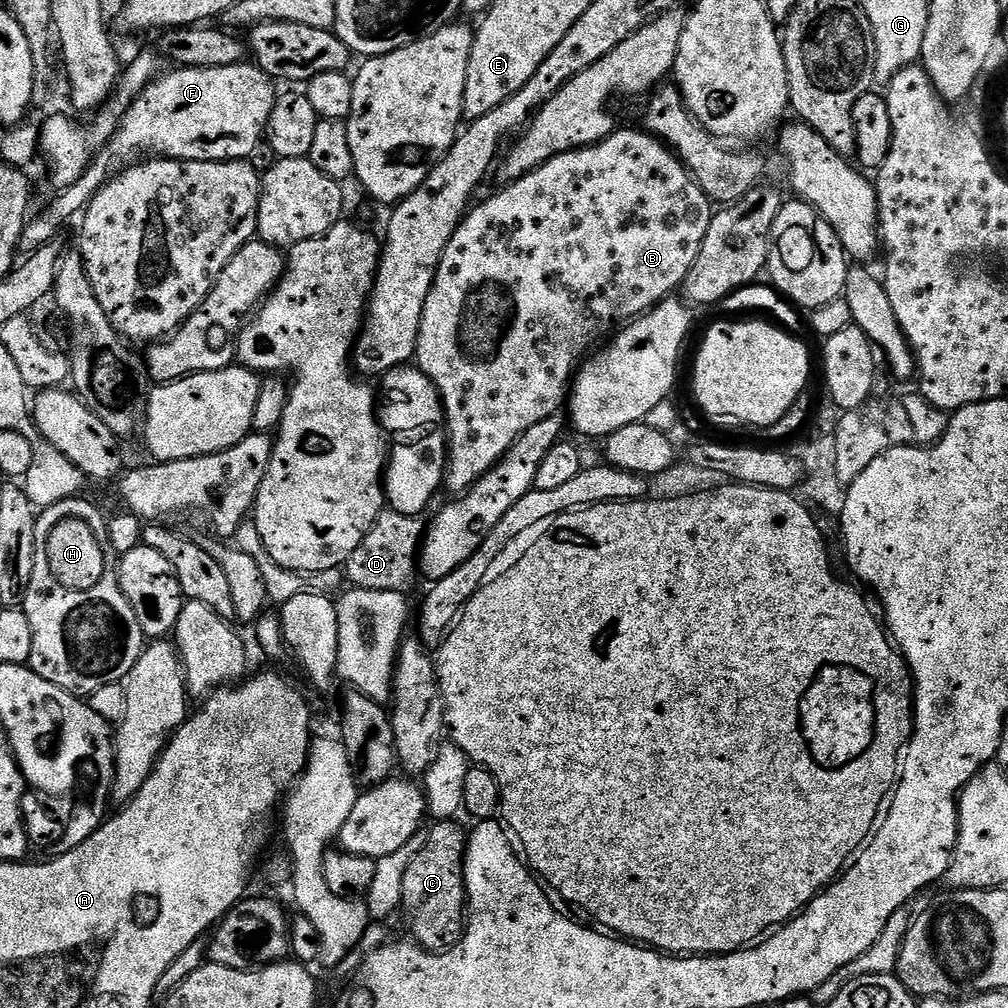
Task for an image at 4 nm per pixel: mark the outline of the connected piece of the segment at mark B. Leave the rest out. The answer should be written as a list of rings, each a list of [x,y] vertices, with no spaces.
[[[623,128],[602,142],[550,158],[533,172],[526,173],[521,180],[505,183],[501,192],[494,193],[480,205],[477,203],[469,211],[442,254],[430,298],[426,298],[426,310],[422,310],[422,326],[414,360],[420,371],[428,375],[430,382],[434,382],[444,404],[448,437],[444,484],[450,491],[456,492],[452,494],[463,494],[474,487],[495,464],[499,464],[501,458],[512,449],[516,439],[526,434],[530,426],[557,415],[561,411],[560,407],[563,404],[565,407],[569,399],[570,385],[585,357],[597,346],[603,345],[621,326],[669,299],[675,293],[672,291],[675,288],[677,291],[683,285],[702,250],[703,239],[706,238],[714,215],[713,201],[700,189],[696,179],[688,173],[687,166],[664,141],[657,140],[643,130],[635,132],[632,128]]]

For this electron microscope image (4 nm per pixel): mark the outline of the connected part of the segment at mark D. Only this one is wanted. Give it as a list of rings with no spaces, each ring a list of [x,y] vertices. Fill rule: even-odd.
[[[386,508],[380,512],[366,538],[350,556],[344,567],[353,587],[378,590],[379,592],[401,591],[416,570],[419,547],[423,541],[426,524],[421,517],[404,515]]]

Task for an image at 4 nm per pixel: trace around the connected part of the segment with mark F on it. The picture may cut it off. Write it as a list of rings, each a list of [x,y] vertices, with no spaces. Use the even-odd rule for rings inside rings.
[[[241,62],[238,64],[231,64],[230,66],[222,66],[221,68],[185,68],[183,66],[177,67],[176,72],[172,72],[169,76],[161,75],[159,78],[156,78],[148,85],[148,88],[145,89],[143,93],[136,100],[133,101],[131,107],[129,107],[128,112],[125,113],[124,119],[120,122],[120,126],[117,129],[115,135],[113,135],[108,144],[102,148],[97,155],[93,158],[92,164],[82,174],[82,178],[78,182],[74,182],[69,188],[63,189],[59,193],[57,200],[45,210],[41,216],[33,215],[31,219],[25,223],[24,233],[20,239],[20,248],[25,251],[25,253],[31,254],[37,252],[44,244],[53,243],[57,239],[56,235],[60,232],[60,227],[71,218],[72,215],[77,212],[77,214],[83,213],[87,209],[88,205],[91,204],[92,199],[100,193],[100,189],[112,179],[114,173],[118,174],[124,170],[128,165],[131,165],[133,162],[139,161],[140,156],[143,152],[152,152],[153,157],[156,158],[167,158],[169,160],[248,160],[251,157],[251,152],[255,150],[259,144],[262,144],[262,141],[265,139],[268,123],[270,122],[270,114],[274,110],[276,105],[276,97],[278,95],[277,85],[274,83],[271,76],[268,76],[262,71],[262,69],[257,68],[255,63],[252,62]]]

